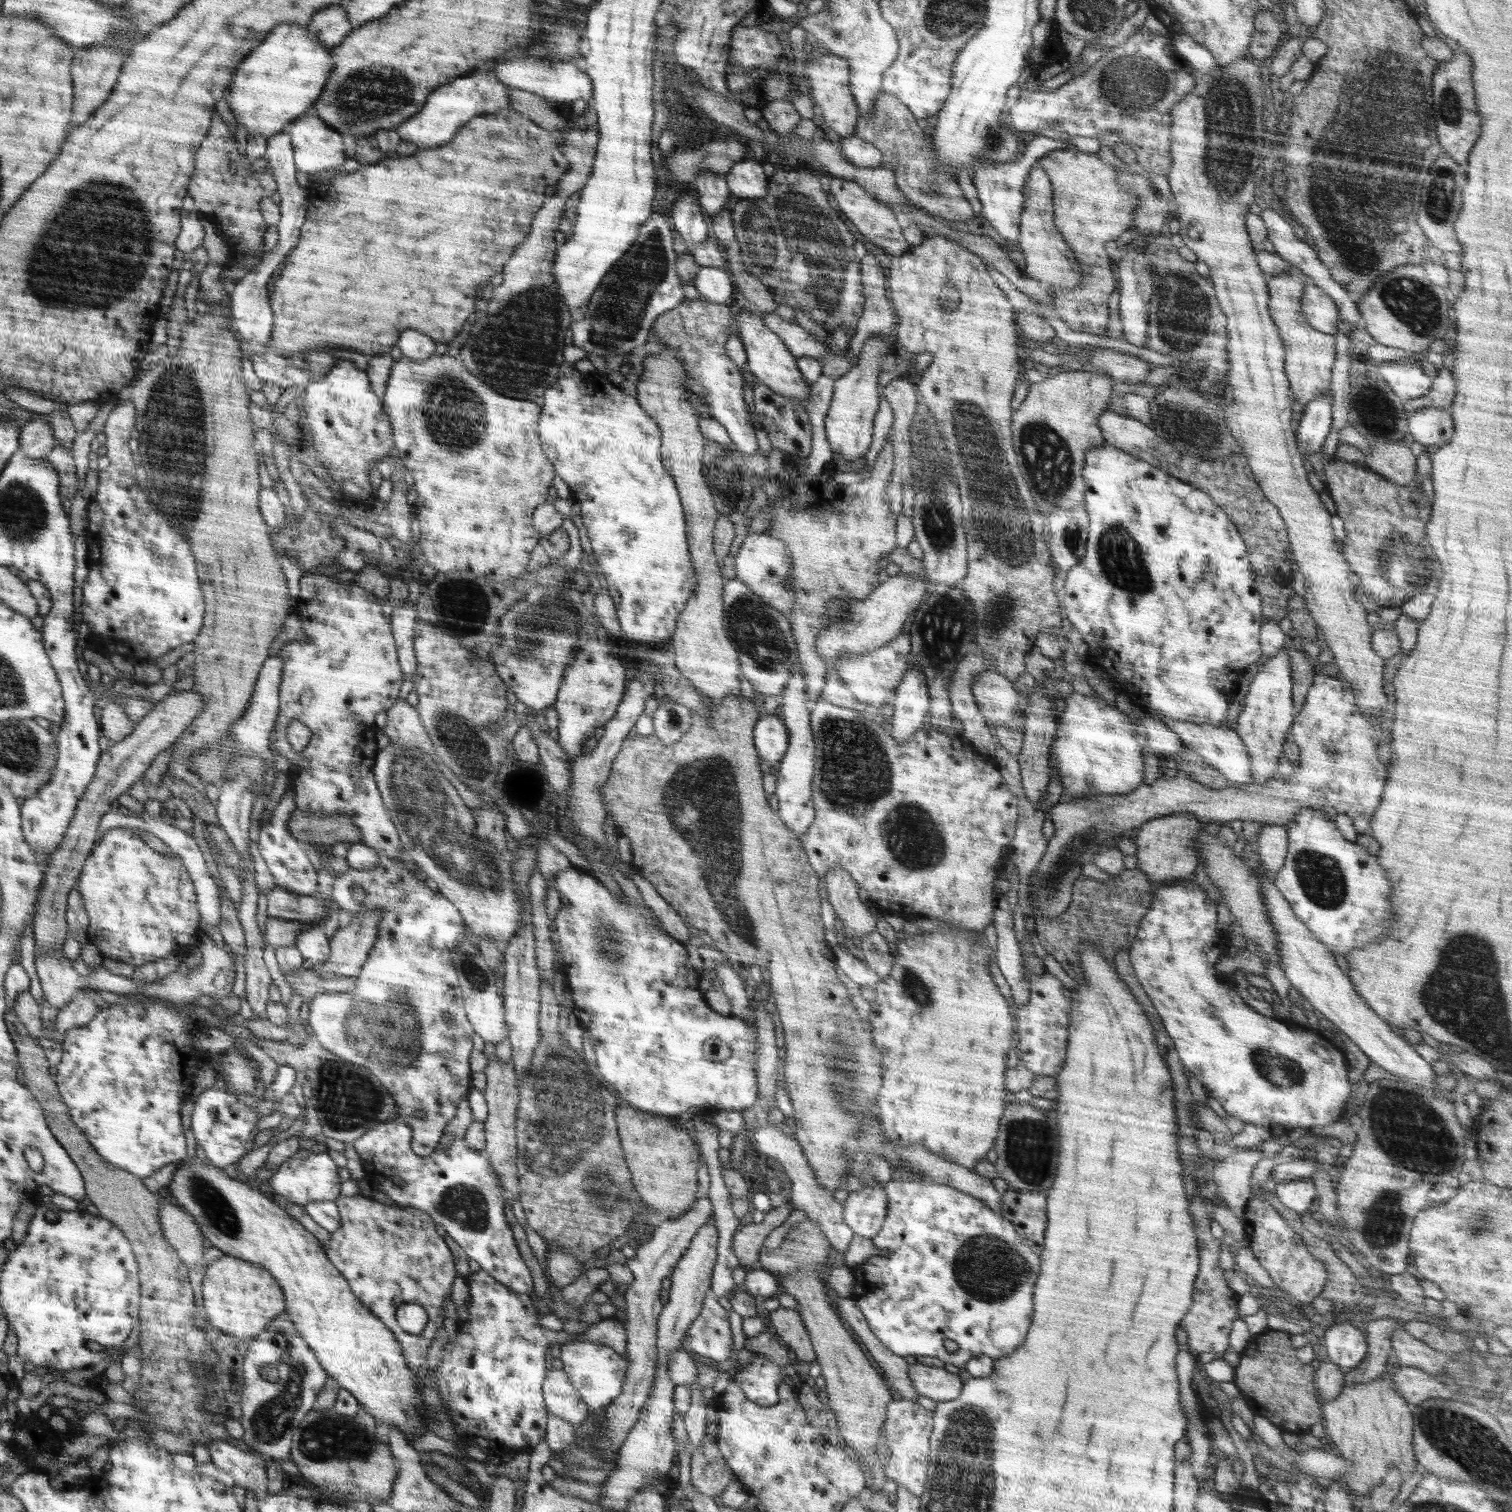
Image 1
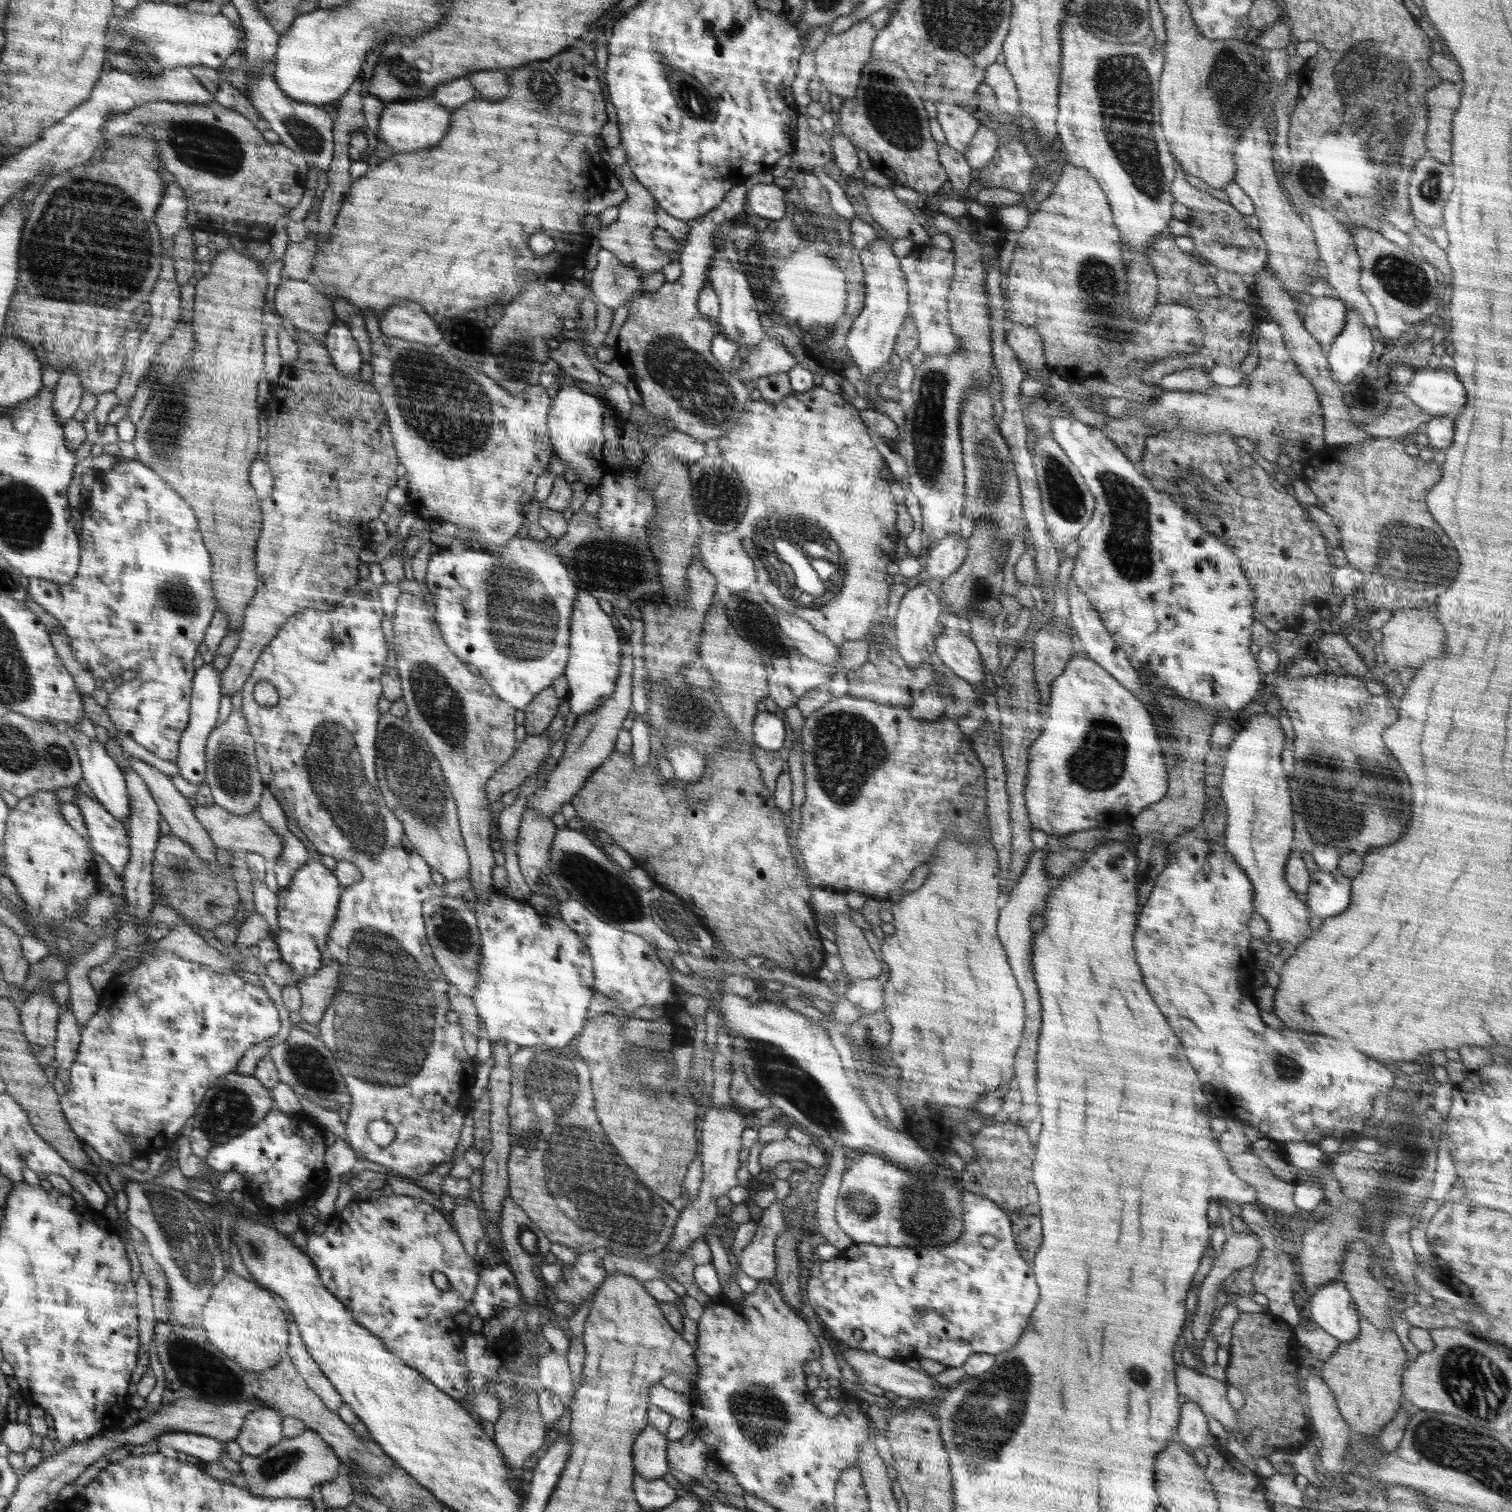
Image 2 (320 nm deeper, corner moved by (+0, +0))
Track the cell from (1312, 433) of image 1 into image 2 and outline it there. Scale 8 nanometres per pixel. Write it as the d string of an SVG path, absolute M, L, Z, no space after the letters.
M1347 308L1346 318L1342 332L1326 353L1332 379L1340 385L1349 383L1366 368L1374 342L1370 327L1356 311Z

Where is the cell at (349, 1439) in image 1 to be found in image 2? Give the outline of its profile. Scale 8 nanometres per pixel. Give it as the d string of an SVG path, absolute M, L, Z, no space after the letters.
M309 1427L302 1434L275 1444L262 1455L243 1454L239 1464L248 1490L259 1497L306 1499L314 1486L330 1483L343 1471L342 1460L335 1449Z

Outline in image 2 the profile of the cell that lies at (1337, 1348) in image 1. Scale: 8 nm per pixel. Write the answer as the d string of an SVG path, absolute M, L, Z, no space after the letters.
M1340 1279L1320 1287L1309 1302L1309 1318L1341 1343L1352 1342L1358 1336L1360 1312Z

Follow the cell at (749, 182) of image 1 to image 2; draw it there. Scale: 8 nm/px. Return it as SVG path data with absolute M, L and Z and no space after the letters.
M756 184L746 194L748 201L747 210L756 212L757 216L764 219L780 220L784 217L785 202L784 190L772 184Z

